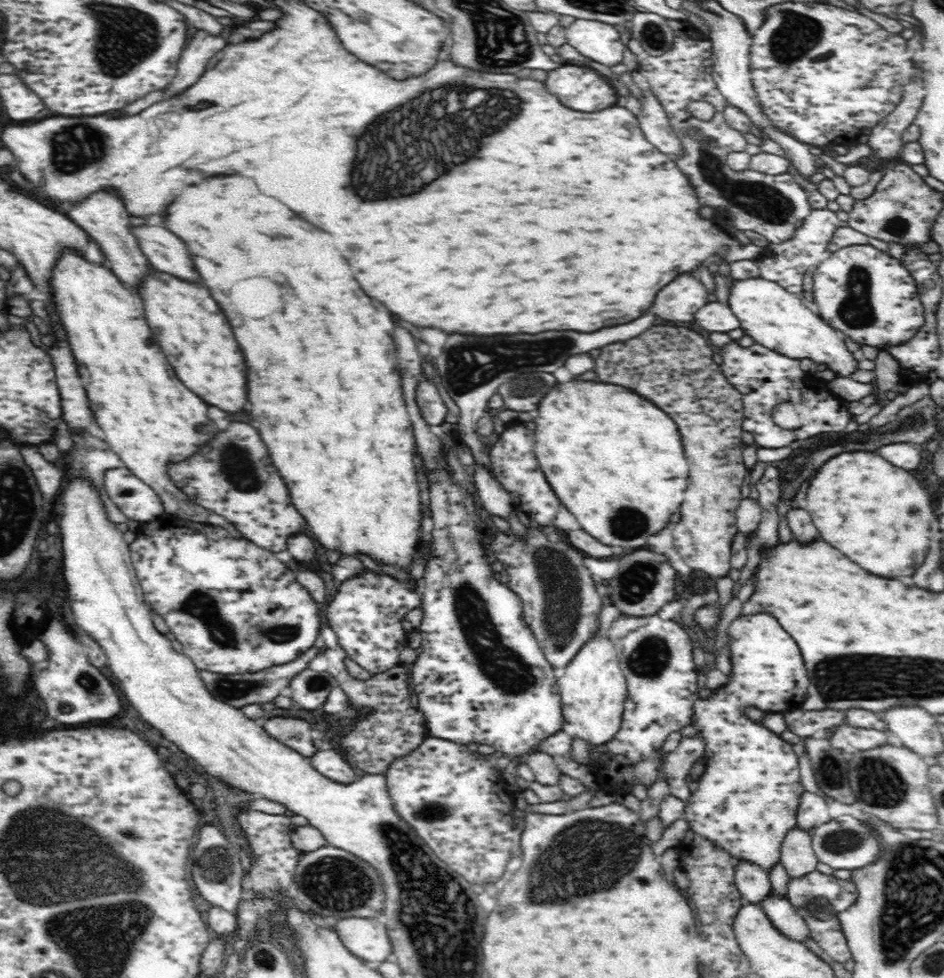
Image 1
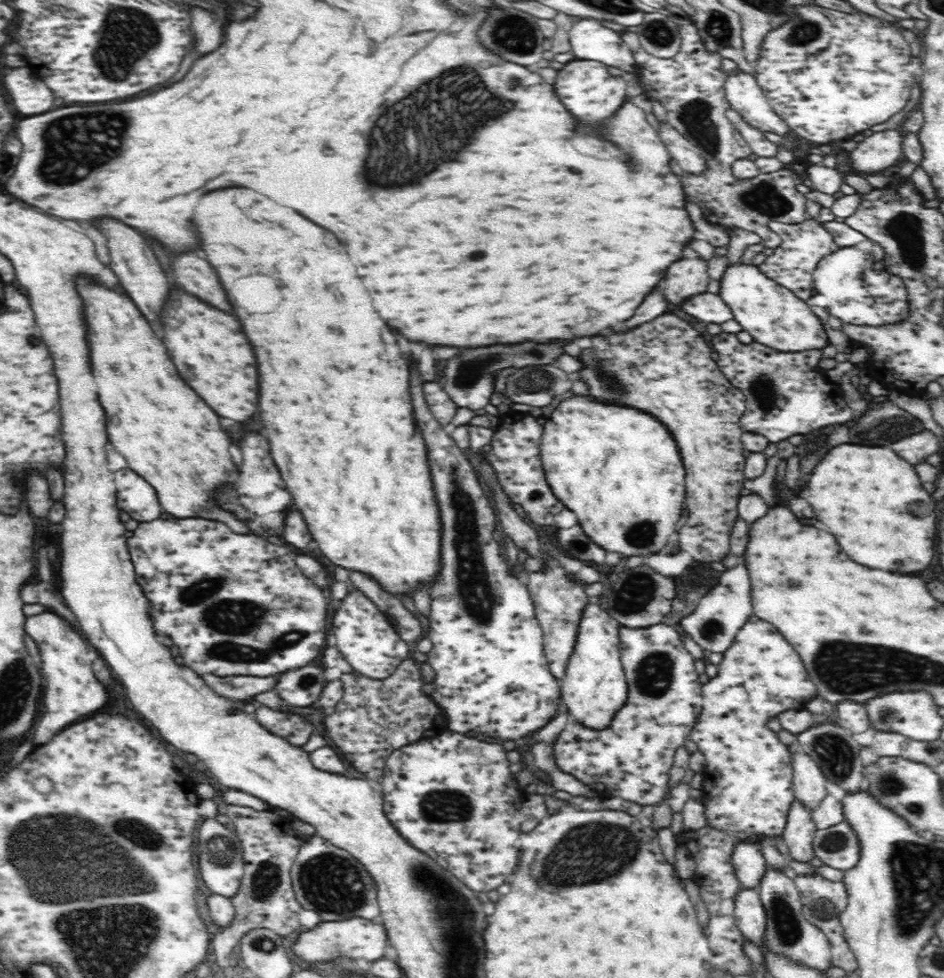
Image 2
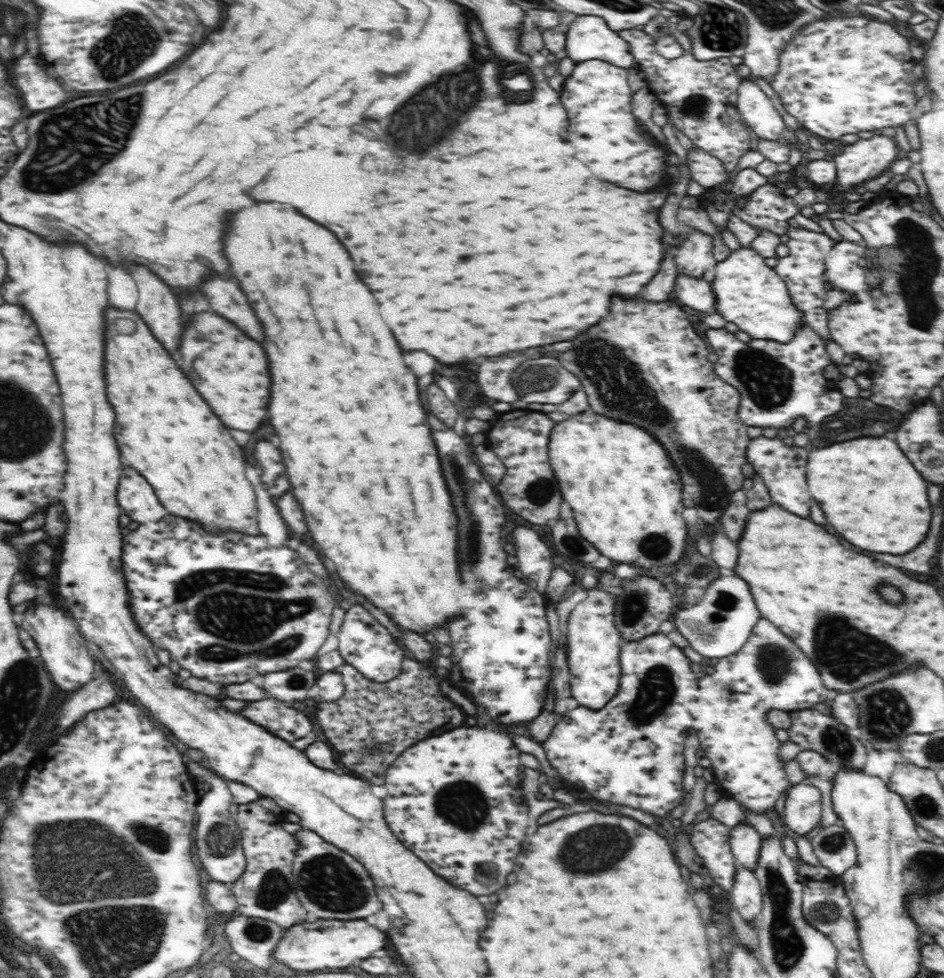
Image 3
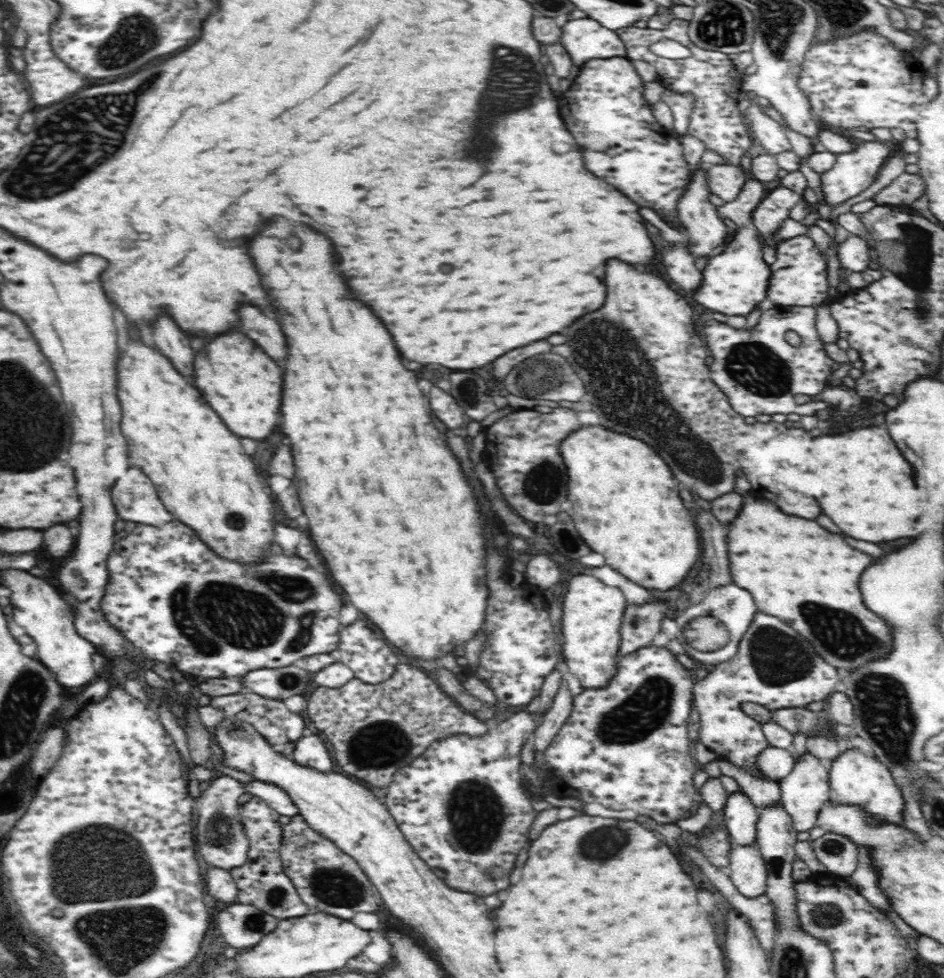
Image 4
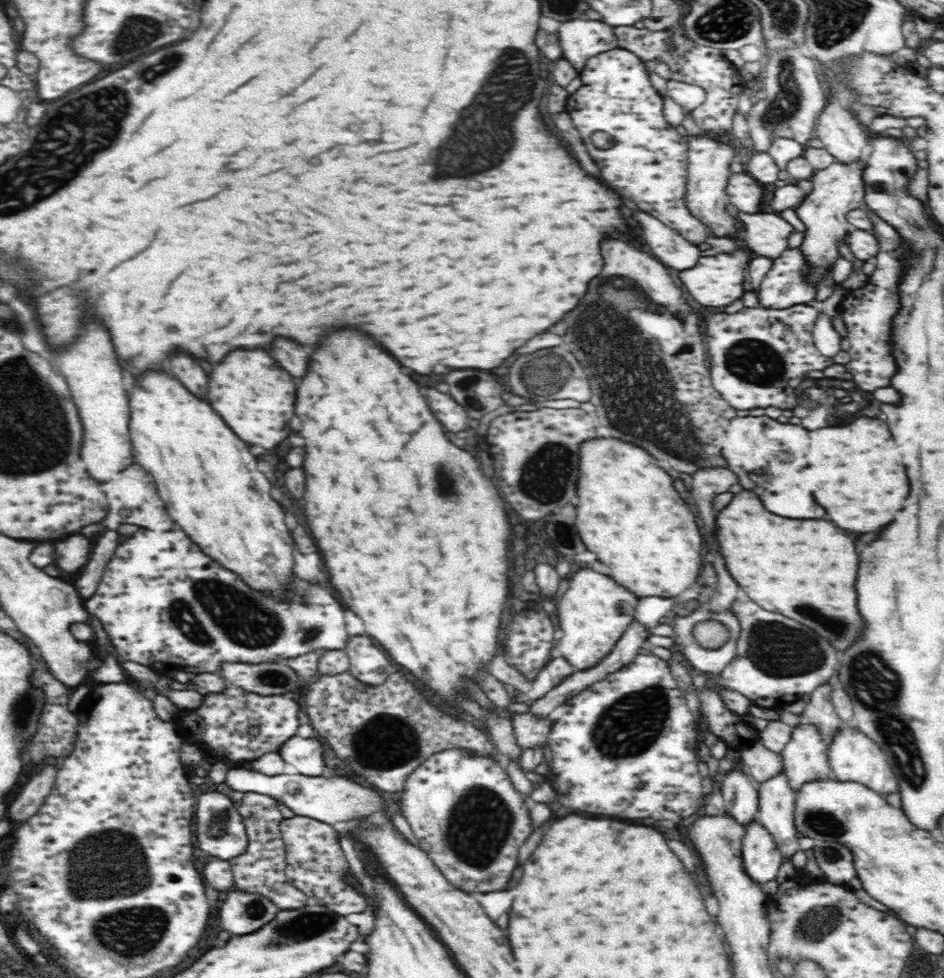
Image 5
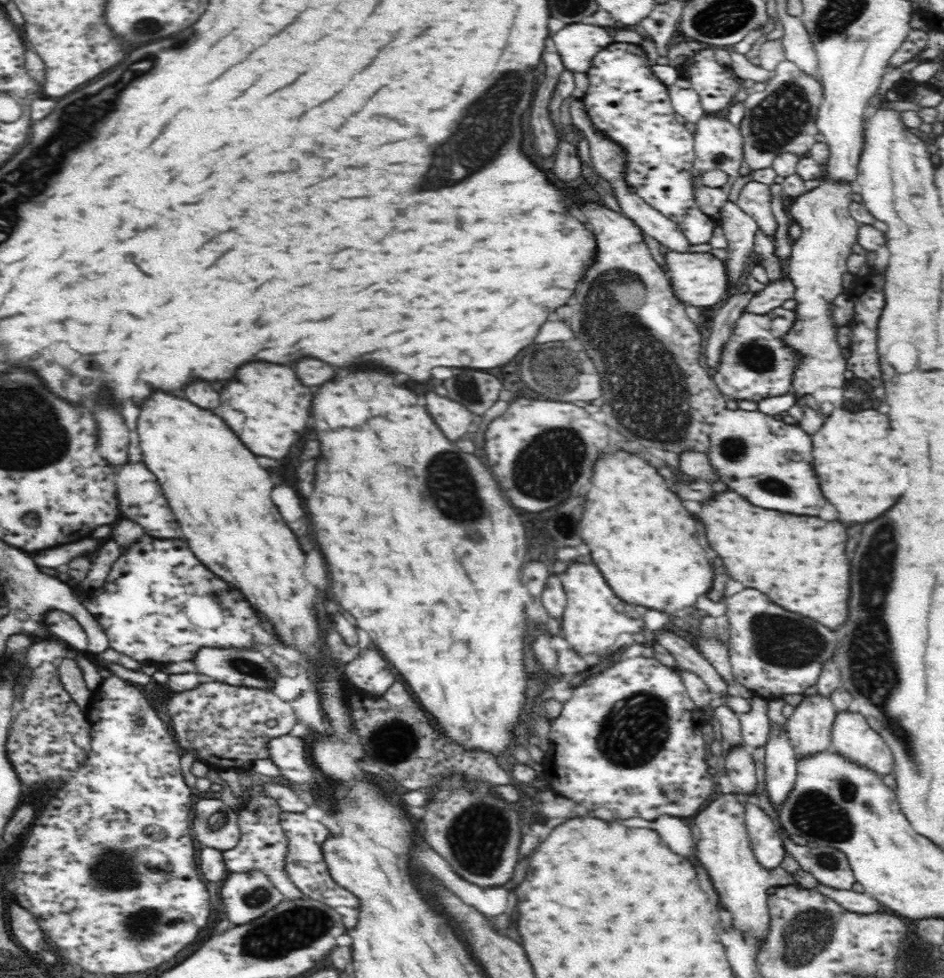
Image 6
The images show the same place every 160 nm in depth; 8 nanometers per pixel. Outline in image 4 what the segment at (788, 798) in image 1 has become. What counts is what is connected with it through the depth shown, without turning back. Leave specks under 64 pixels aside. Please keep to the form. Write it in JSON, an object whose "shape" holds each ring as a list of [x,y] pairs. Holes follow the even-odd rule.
{"shape":[[[756,610],[748,630],[740,640],[738,652],[729,658],[728,662],[718,664],[705,678],[697,679],[696,684],[692,686],[692,705],[696,706],[696,710],[700,712],[700,742],[713,750],[718,758],[732,762],[741,768],[747,768],[747,771],[754,776],[763,778],[760,771],[756,769],[756,756],[769,744],[764,736],[761,723],[744,713],[742,705],[753,703],[764,706],[769,711],[804,707],[814,700],[826,700],[835,691],[836,682],[838,682],[836,668],[828,666],[828,662],[820,654],[816,654],[812,643],[808,643],[806,638],[803,638],[792,626],[784,626],[784,622],[776,622],[776,618]]]}

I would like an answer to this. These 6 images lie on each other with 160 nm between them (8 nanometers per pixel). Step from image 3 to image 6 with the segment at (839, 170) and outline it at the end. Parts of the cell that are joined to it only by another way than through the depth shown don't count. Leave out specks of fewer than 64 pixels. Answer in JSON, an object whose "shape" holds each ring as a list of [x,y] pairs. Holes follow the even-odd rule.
{"shape":[[[842,181],[822,182],[820,188],[796,197],[796,201],[790,206],[788,212],[794,222],[801,226],[802,231],[800,238],[793,242],[789,265],[785,270],[787,278],[795,286],[793,299],[797,302],[796,311],[800,313],[800,316],[792,324],[792,329],[782,338],[784,345],[788,346],[788,349],[796,349],[800,353],[800,359],[802,359],[799,366],[796,366],[794,382],[792,382],[792,395],[794,395],[795,400],[803,398],[806,392],[812,392],[818,386],[842,386],[845,381],[844,371],[847,363],[841,351],[843,348],[836,340],[838,325],[834,322],[832,313],[834,299],[844,290],[842,278],[844,278],[848,269],[846,260],[853,253],[852,246],[857,243],[860,227],[860,224],[848,210],[850,194],[852,194],[850,184],[842,184]]]}

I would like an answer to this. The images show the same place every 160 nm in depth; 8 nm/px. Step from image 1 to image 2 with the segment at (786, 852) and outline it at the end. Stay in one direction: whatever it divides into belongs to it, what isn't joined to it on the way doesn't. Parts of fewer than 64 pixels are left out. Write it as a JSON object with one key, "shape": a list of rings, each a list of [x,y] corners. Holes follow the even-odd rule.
{"shape":[[[797,798],[792,800],[787,821],[781,834],[788,846],[790,858],[797,862],[809,862],[815,855],[813,840],[817,828],[812,820],[812,808],[808,808]]]}

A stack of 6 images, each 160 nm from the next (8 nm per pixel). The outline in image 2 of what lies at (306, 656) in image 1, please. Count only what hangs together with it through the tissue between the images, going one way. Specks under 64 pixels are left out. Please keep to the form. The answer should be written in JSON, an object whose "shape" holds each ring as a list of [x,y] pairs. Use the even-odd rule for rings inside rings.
{"shape":[[[203,674],[202,679],[220,697],[230,698],[232,701],[246,700],[254,694],[272,690],[276,684],[276,678],[252,678],[252,676],[236,676],[236,678],[224,678],[213,674]]]}

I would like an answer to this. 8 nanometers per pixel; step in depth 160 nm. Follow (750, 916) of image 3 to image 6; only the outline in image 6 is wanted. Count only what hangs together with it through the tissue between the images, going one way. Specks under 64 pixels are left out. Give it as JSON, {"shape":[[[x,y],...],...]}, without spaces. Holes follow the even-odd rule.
{"shape":[[[745,802],[745,825],[753,854],[764,869],[776,869],[784,858],[784,843],[774,821],[755,802]]]}

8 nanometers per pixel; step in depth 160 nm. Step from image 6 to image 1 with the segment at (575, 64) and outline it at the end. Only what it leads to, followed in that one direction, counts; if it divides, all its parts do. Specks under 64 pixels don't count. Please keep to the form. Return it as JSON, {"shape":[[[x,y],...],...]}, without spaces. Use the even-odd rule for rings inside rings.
{"shape":[[[576,19],[566,27],[565,36],[570,46],[590,60],[610,67],[624,60],[626,47],[620,41],[623,35],[610,23]]]}

